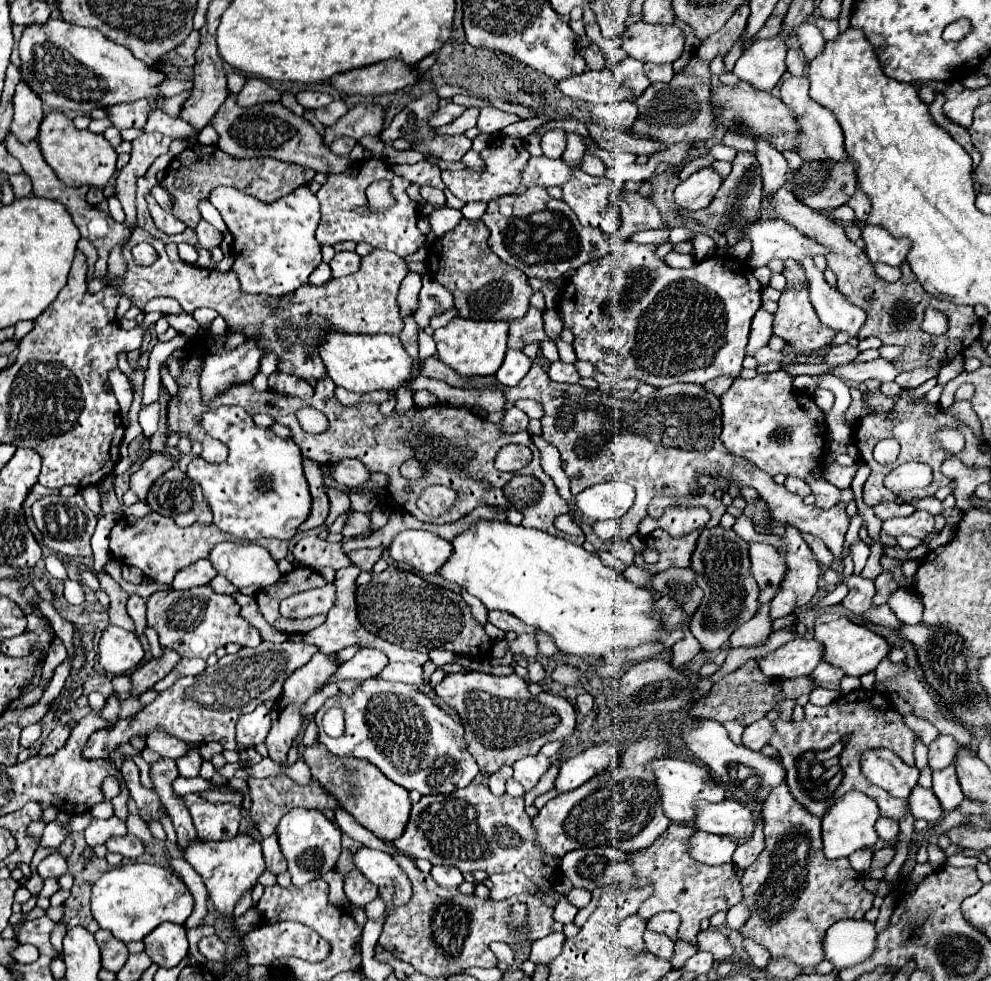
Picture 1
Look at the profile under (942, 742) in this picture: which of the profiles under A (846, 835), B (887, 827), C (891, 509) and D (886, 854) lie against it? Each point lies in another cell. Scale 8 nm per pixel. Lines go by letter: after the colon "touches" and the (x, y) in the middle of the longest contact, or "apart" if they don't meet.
A: apart
B: apart
C: apart
D: apart

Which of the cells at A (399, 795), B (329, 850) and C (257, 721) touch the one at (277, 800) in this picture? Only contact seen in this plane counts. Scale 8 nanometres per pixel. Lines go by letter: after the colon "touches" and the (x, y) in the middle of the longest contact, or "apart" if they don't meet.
A: touches (328, 791)
B: touches (295, 807)
C: apart

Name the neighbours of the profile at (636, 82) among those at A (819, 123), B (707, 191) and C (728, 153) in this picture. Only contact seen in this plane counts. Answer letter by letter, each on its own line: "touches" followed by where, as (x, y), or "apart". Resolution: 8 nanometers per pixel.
A: apart
B: apart
C: apart

